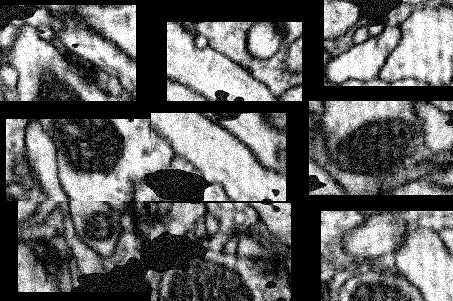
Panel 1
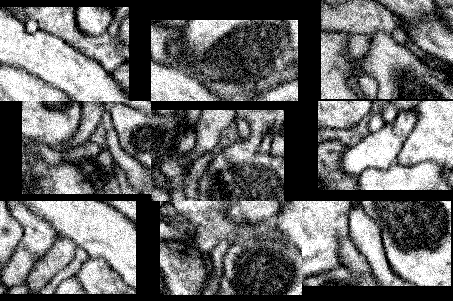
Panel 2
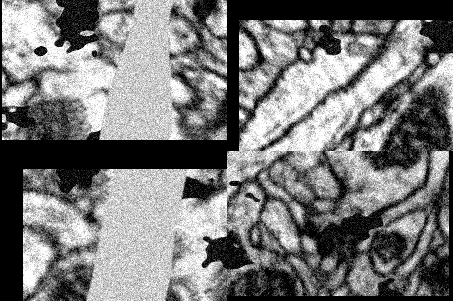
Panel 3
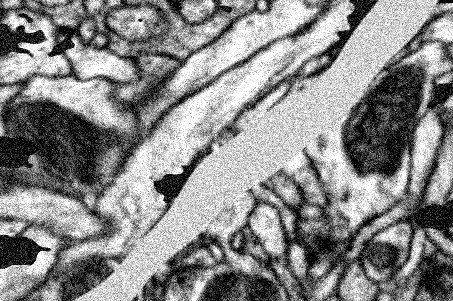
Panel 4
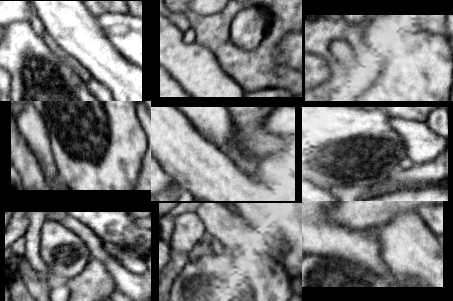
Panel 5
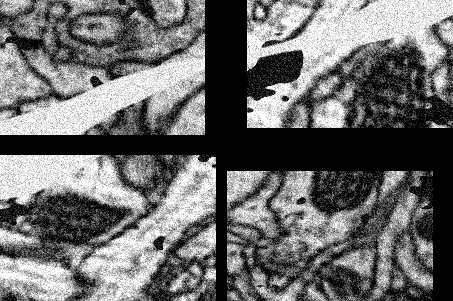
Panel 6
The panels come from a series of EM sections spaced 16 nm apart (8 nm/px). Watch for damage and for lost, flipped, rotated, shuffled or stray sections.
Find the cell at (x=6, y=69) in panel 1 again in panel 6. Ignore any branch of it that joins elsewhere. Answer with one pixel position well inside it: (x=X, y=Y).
(x=439, y=84)

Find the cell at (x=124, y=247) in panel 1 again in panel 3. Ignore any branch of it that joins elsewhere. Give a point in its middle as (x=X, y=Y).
(x=361, y=279)

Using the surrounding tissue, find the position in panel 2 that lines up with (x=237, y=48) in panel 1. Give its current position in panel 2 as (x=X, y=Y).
(x=67, y=28)

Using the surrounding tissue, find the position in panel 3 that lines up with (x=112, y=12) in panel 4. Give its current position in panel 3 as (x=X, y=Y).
(x=104, y=17)

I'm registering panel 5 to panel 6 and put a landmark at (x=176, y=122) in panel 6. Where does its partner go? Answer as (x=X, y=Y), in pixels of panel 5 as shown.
(x=194, y=133)

